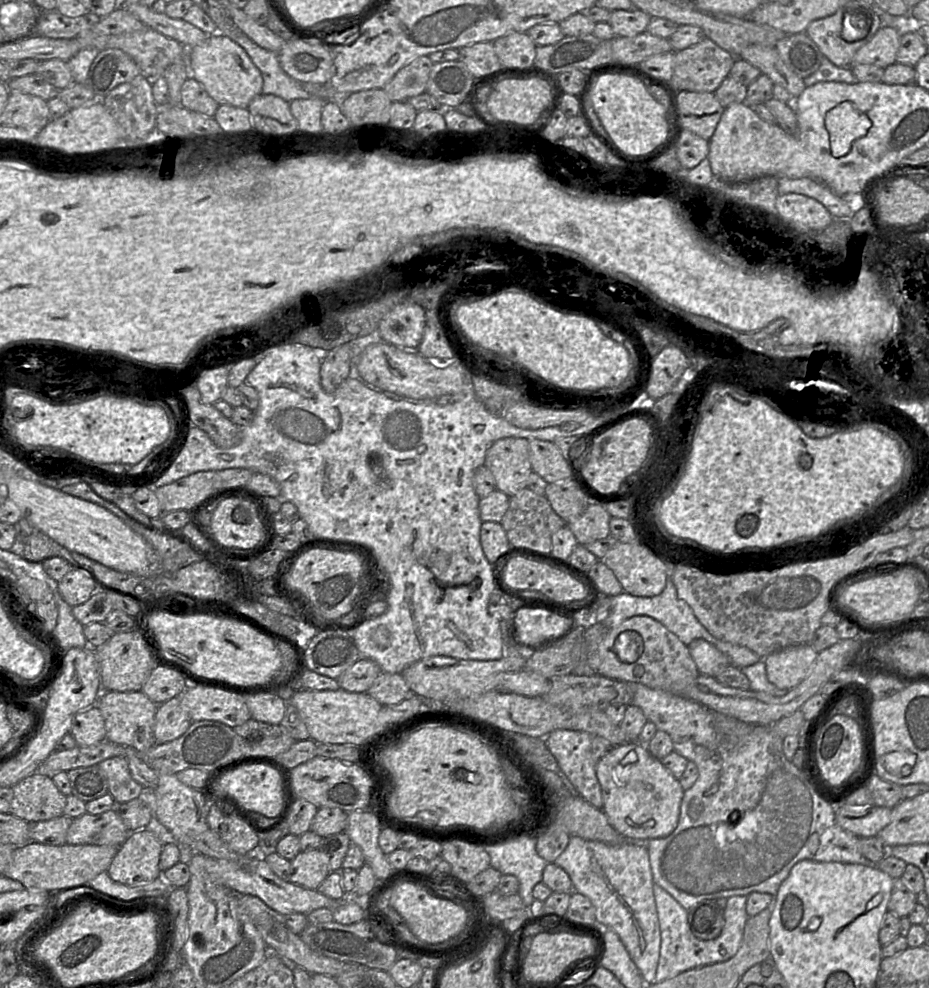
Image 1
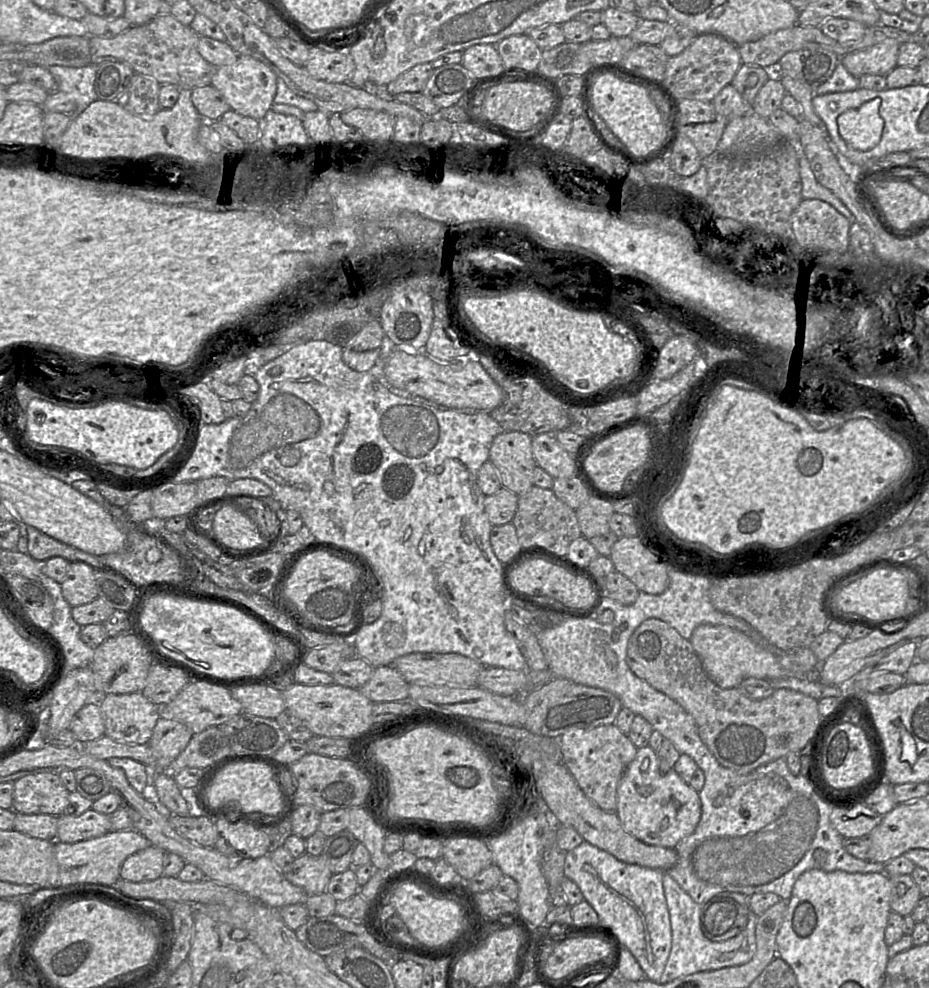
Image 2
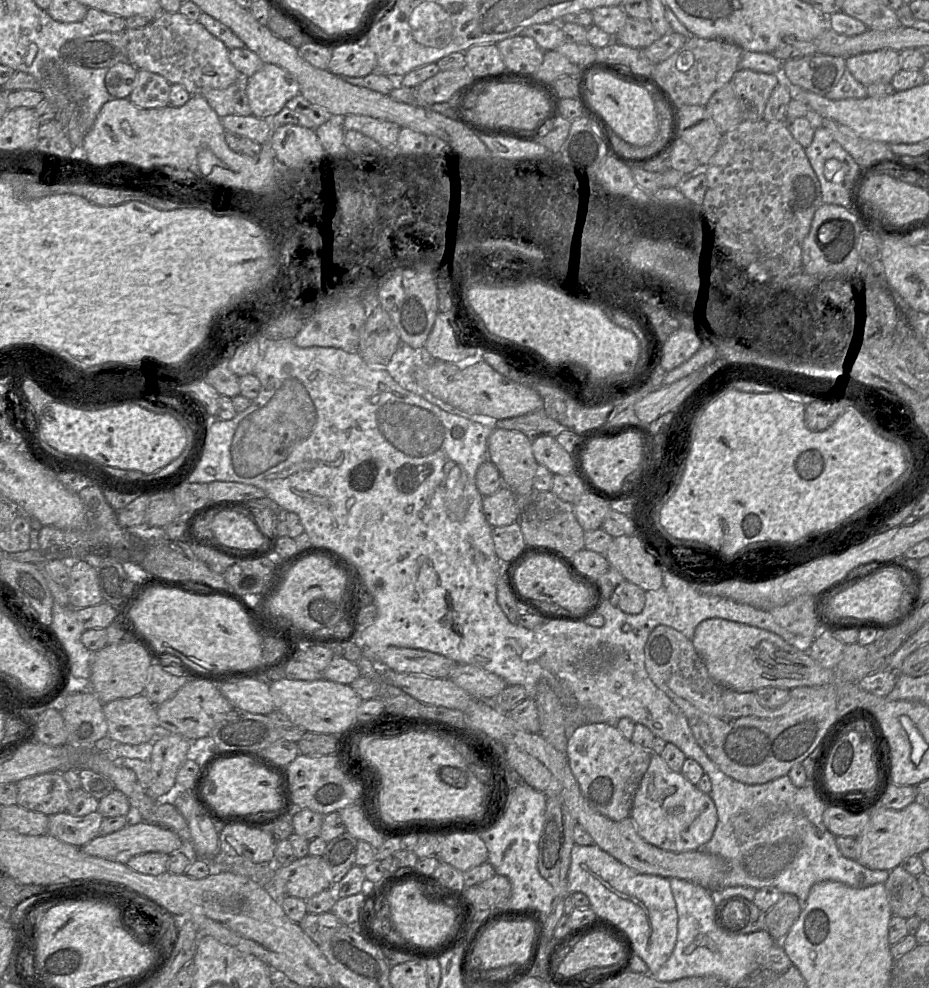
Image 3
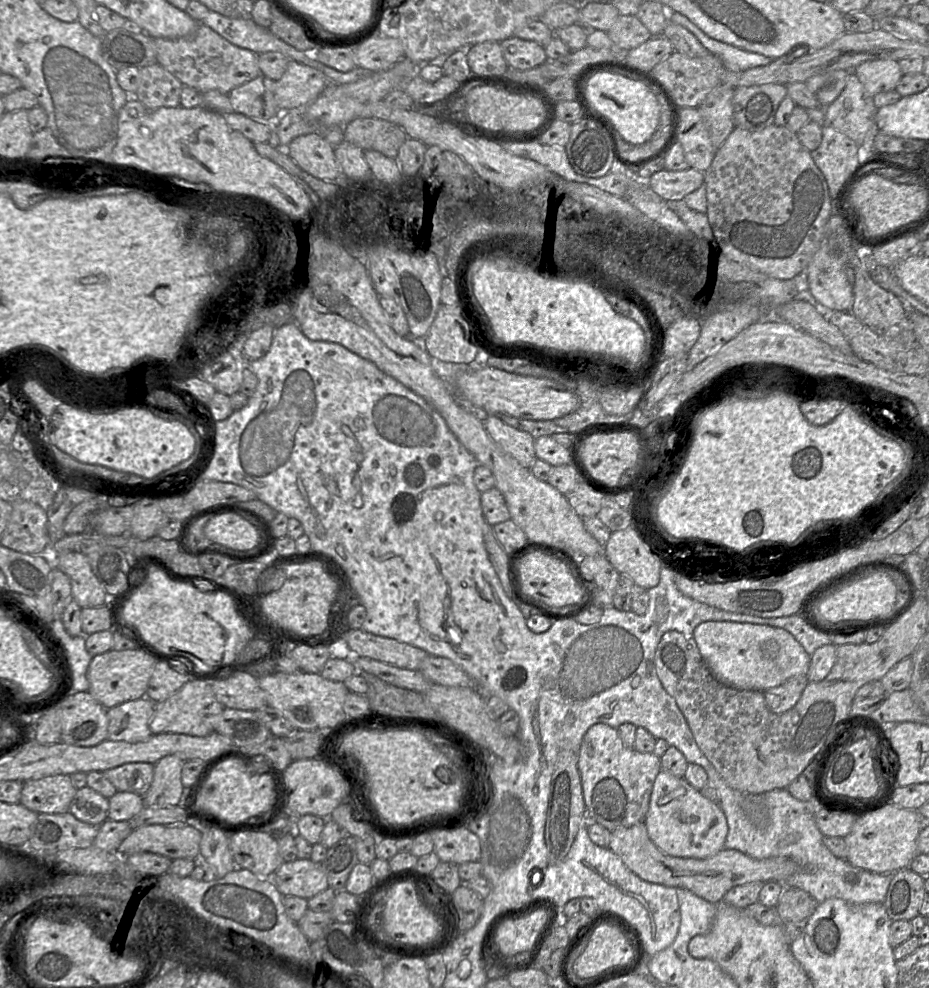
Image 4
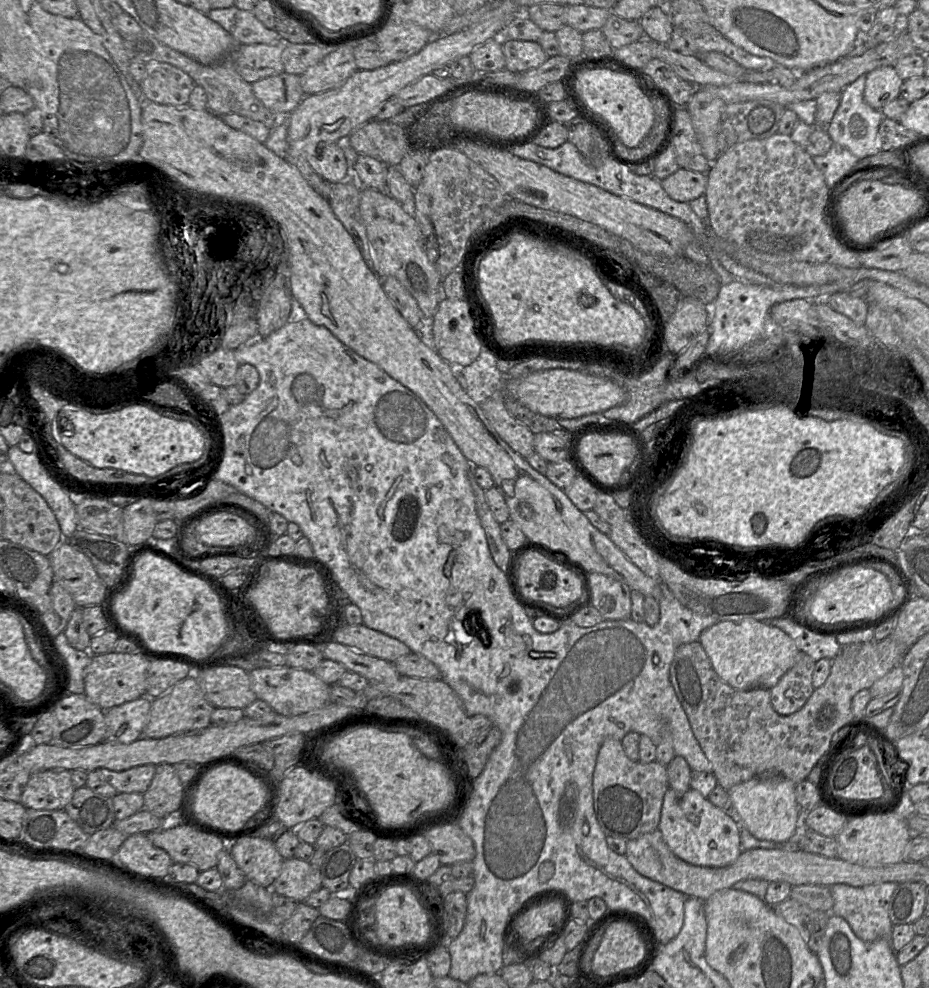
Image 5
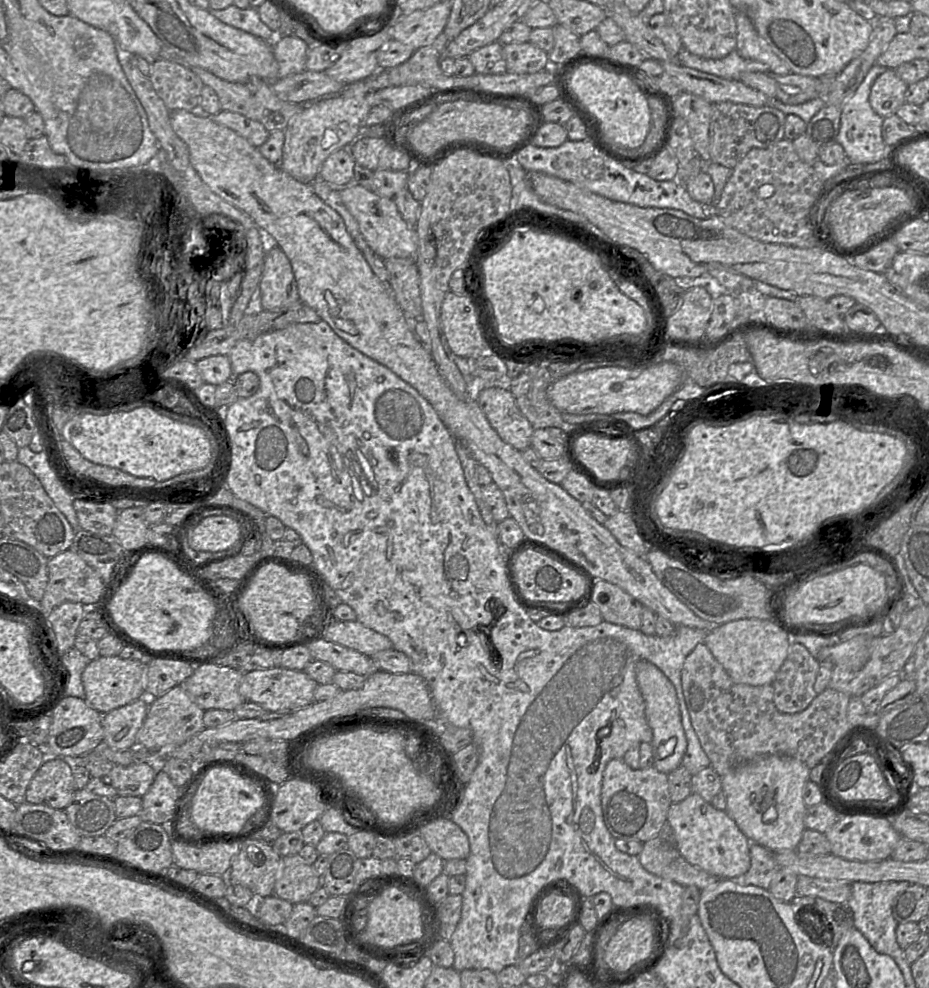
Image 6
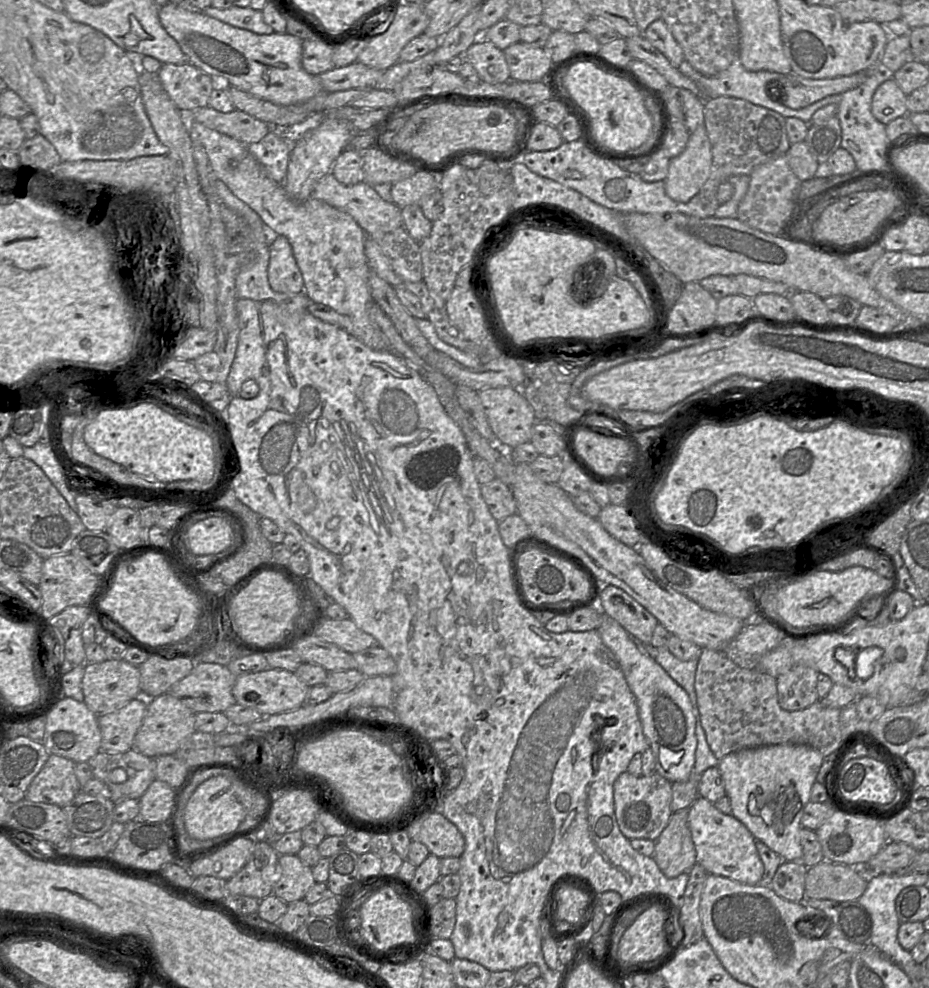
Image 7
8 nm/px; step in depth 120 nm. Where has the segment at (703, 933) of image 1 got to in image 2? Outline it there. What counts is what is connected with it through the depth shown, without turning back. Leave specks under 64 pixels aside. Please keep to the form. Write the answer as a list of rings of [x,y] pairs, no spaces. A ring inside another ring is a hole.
[[[715,896],[706,904],[701,905],[701,927],[704,935],[711,941],[724,942],[742,932],[749,919],[749,903],[739,903],[729,896]]]

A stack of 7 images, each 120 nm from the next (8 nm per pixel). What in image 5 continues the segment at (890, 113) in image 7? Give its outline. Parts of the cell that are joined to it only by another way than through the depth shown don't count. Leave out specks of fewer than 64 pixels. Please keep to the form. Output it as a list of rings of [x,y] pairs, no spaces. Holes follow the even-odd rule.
[[[881,66],[866,74],[864,101],[876,110],[900,96],[903,80],[894,66]]]

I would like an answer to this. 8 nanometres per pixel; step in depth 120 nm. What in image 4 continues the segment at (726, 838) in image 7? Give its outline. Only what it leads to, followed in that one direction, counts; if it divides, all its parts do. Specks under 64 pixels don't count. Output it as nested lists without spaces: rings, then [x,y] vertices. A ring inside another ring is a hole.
[[[663,769],[654,781],[644,824],[651,841],[670,856],[704,859],[725,848],[728,824],[719,804],[704,797],[685,778]]]

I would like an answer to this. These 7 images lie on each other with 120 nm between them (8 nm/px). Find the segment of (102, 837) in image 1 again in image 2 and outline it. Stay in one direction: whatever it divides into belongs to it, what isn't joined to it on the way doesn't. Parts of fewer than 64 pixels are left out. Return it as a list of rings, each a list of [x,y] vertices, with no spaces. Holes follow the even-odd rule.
[[[89,809],[79,816],[58,816],[56,841],[76,843],[100,837],[110,831],[109,816]]]

